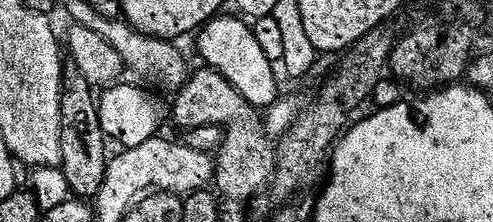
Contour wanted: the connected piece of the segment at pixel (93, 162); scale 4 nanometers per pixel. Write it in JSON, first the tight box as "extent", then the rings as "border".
{"extent":[60,64,108,199],"border":[[[72,64],[65,66],[62,74],[62,134],[60,135],[60,151],[62,152],[61,171],[68,181],[71,194],[78,199],[94,199],[104,187],[106,178],[106,145],[108,138],[101,127],[98,114],[99,98],[95,86],[80,75],[80,71]]]}

